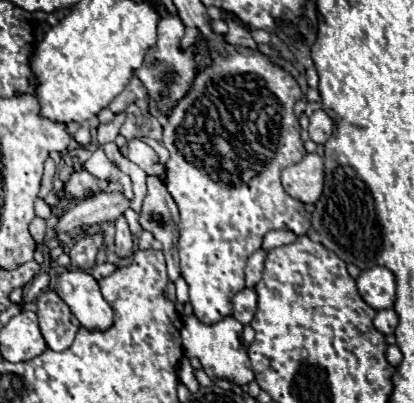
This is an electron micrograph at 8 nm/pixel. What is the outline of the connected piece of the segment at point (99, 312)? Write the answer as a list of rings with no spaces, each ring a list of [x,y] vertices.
[[[64,270],[54,284],[56,294],[88,330],[106,330],[112,324],[112,308],[100,294],[96,278],[84,270]]]

